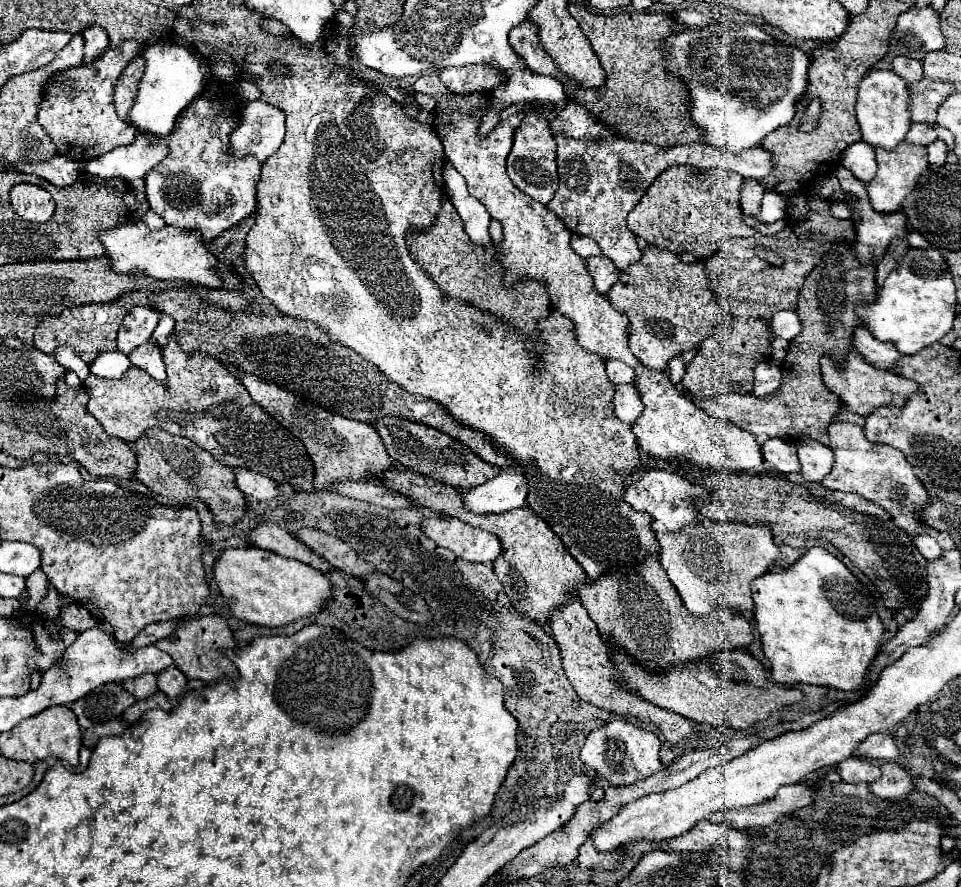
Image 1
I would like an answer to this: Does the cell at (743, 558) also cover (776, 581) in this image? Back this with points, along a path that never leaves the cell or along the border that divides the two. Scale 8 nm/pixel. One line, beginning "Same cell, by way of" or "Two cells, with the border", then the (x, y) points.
Two cells, with the border (751, 617), (756, 609), (753, 596), (751, 595), (752, 582), (755, 582), (756, 578), (760, 578), (766, 572), (776, 569)

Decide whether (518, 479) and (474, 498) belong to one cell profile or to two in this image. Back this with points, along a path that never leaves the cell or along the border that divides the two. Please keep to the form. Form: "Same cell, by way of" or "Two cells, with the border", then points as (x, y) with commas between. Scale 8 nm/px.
Same cell, by way of (495, 488)

